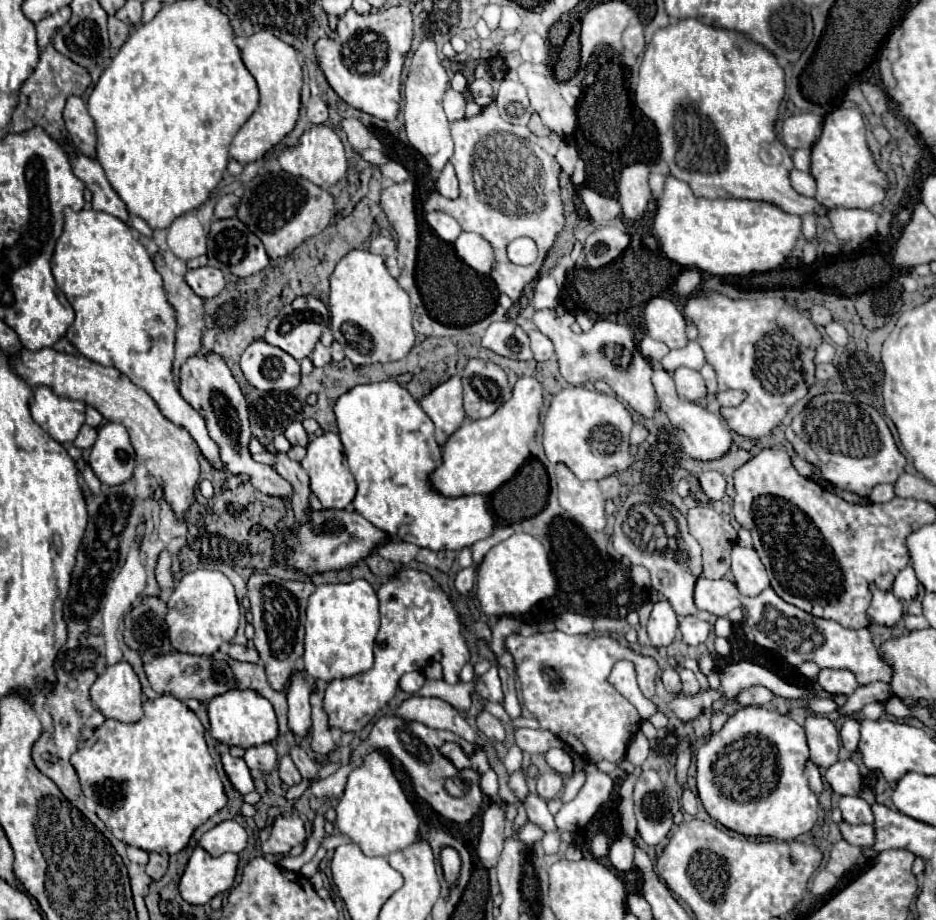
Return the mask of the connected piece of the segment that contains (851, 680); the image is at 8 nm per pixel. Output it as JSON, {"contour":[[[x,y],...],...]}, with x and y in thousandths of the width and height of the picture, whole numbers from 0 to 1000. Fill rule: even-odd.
{"contour":[[[881,726],[873,735],[873,743],[888,754],[905,754],[905,757],[909,757],[916,748],[916,739],[913,739],[911,730],[907,730],[907,728]]]}

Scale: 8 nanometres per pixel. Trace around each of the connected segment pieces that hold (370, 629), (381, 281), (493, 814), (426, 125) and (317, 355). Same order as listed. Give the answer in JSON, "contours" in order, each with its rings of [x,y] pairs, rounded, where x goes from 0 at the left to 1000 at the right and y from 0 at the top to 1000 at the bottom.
{"contours":[[[[392,630],[341,635],[330,648],[326,676],[326,728],[332,737],[354,741],[394,728],[405,685],[405,652]]],[[[375,272],[358,289],[354,300],[351,339],[356,367],[366,376],[377,396],[420,393],[437,385],[443,361],[439,357],[439,330],[435,317],[413,296],[411,280],[394,272]]],[[[531,867],[516,885],[516,902],[510,917],[510,930],[518,943],[531,939],[537,917],[540,917],[540,878]]],[[[454,41],[446,57],[441,59],[437,80],[433,87],[433,113],[431,113],[431,126],[433,126],[433,141],[439,159],[456,174],[460,185],[469,189],[473,180],[484,170],[484,152],[480,146],[480,130],[473,122],[473,104],[480,93],[480,85],[475,80],[475,74],[471,72],[465,46],[460,41]]],[[[339,372],[337,380],[334,380],[334,385],[332,385],[332,393],[334,393],[337,398],[347,398],[347,396],[351,396],[351,393],[354,393],[354,383],[351,383],[351,378],[347,378],[343,372]]]]}

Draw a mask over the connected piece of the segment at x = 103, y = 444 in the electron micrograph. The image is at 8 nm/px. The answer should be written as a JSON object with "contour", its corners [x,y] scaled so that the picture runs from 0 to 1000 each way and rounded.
{"contour":[[[114,459],[106,465],[104,478],[95,493],[95,507],[114,528],[123,528],[142,517],[144,489],[138,480],[136,467],[129,461]]]}

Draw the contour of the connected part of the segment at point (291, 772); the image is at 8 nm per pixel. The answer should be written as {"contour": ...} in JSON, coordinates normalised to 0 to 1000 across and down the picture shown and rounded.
{"contour":[[[302,822],[300,826],[298,826],[298,846],[307,852],[307,854],[315,854],[315,852],[319,852],[322,850],[322,841],[319,841],[319,837],[315,835],[315,830],[311,828],[311,824],[309,822]]]}

